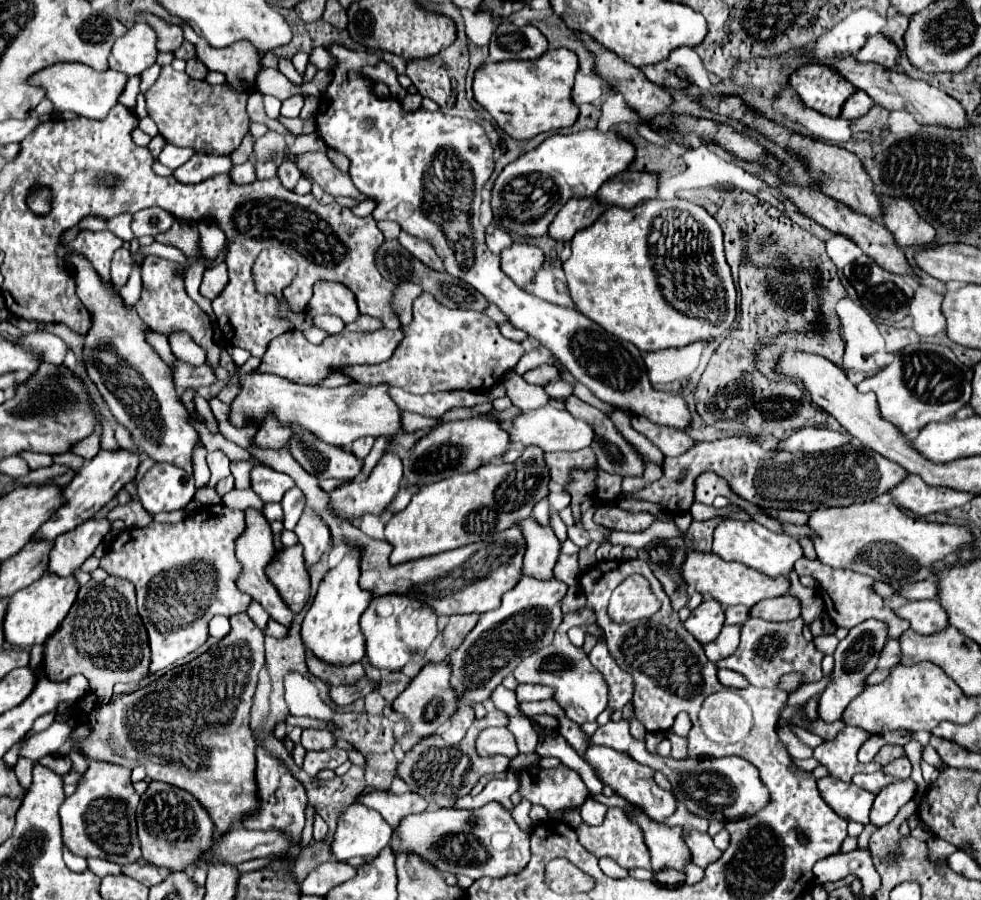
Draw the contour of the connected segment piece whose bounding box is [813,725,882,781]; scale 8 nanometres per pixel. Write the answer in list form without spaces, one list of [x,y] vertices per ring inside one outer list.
[[[845,727],[835,741],[825,741],[819,747],[813,749],[813,757],[827,767],[831,777],[837,777],[841,781],[849,781],[855,773],[872,773],[882,769],[882,766],[875,763],[861,763],[857,759],[859,747],[869,739],[871,735],[863,729]]]

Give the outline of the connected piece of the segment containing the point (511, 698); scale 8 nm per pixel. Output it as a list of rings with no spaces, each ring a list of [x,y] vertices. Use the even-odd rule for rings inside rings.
[[[503,685],[495,687],[495,693],[491,693],[491,701],[495,703],[497,709],[505,711],[509,717],[525,717],[519,709],[519,701],[515,699],[515,693],[505,689]]]

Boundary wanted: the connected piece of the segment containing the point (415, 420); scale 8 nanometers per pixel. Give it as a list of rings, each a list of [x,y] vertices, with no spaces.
[[[407,411],[403,412],[401,422],[403,430],[408,433],[420,429],[429,432],[429,429],[433,429],[441,424],[440,419],[427,418]]]

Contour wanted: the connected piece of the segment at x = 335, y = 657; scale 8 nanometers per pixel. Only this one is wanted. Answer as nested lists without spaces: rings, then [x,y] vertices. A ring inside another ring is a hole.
[[[351,547],[343,561],[329,569],[329,573],[323,577],[317,595],[313,599],[313,605],[309,607],[303,625],[301,625],[301,639],[305,649],[309,649],[317,659],[349,667],[365,657],[363,653],[363,635],[359,633],[359,617],[367,609],[371,601],[371,593],[363,591],[359,585],[359,551]]]

